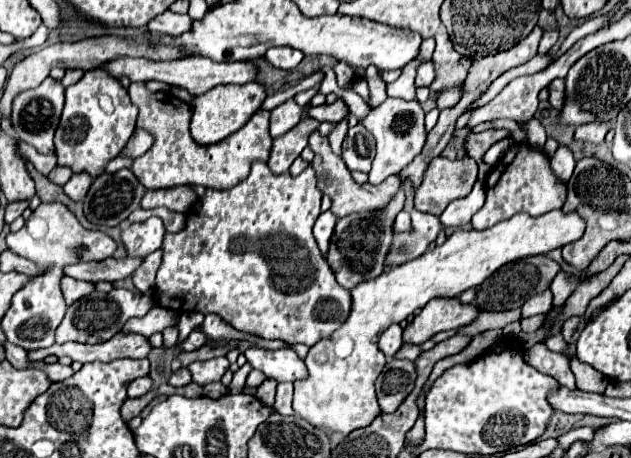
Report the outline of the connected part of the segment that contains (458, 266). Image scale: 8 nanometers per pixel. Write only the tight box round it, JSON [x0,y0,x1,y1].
[294,209,586,435]

